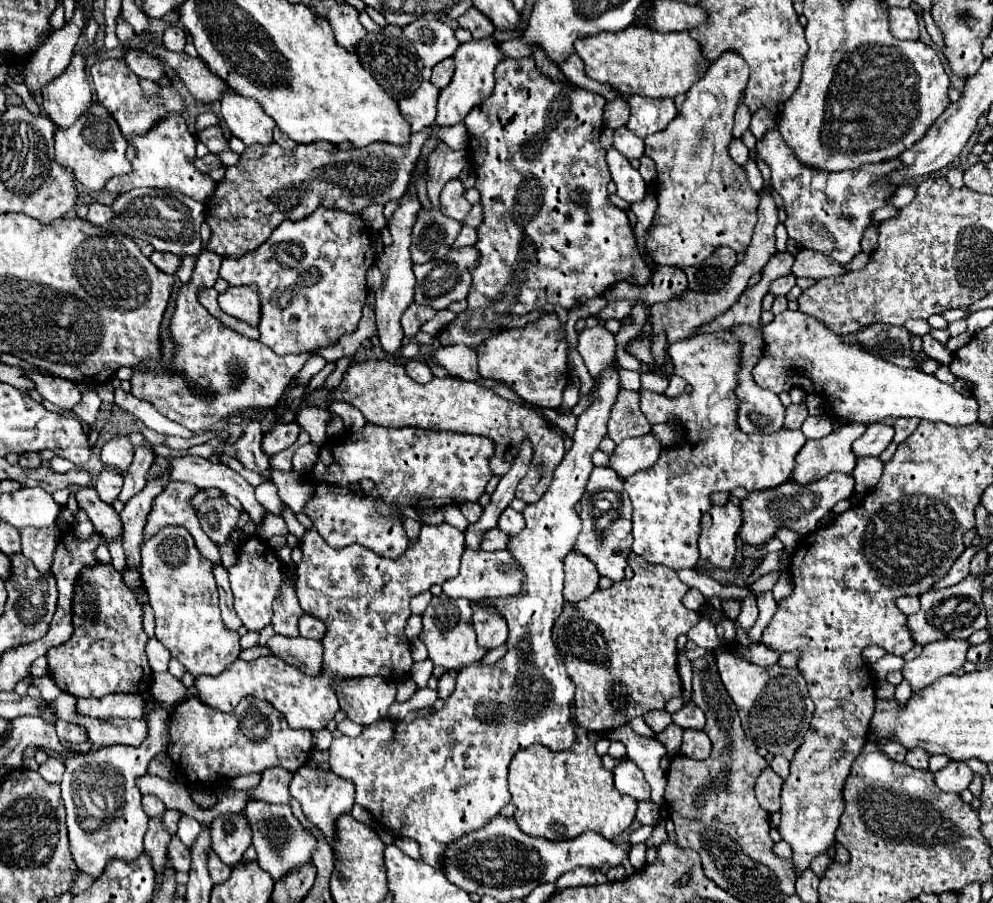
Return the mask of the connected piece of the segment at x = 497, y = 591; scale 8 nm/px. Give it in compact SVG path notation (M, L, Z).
M465 549L461 555L461 569L459 575L453 579L447 579L443 583L443 591L451 599L469 599L469 601L479 601L483 597L505 597L511 593L517 593L521 585L521 573L519 567L515 565L513 557L509 557L507 551L473 551Z

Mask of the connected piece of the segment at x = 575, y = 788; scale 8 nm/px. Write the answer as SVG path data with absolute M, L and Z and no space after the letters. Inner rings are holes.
M589 737L579 739L567 751L549 751L543 745L531 745L521 749L511 765L509 765L509 791L513 795L513 803L517 805L515 821L519 829L527 835L545 837L545 839L571 839L585 831L595 831L605 839L613 841L621 831L625 831L635 819L637 801L633 797L623 797L615 785L613 777L601 765L601 757L595 753L595 743Z

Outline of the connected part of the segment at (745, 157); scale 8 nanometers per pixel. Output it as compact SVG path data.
M733 139L733 141L731 141L731 145L729 145L729 153L731 153L731 157L733 157L735 163L739 163L739 165L747 165L747 161L749 161L749 149L743 145L741 139Z

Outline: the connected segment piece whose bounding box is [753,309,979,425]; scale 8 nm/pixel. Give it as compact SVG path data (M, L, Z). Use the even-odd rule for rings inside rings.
M783 311L775 315L769 325L763 325L763 357L753 369L753 379L759 387L769 389L773 393L789 393L793 387L803 389L805 393L825 395L825 401L833 399L835 421L839 423L875 423L883 419L899 419L899 417L917 417L929 421L943 421L949 425L971 425L977 421L977 401L973 397L963 397L953 389L953 385L941 383L935 375L927 375L921 369L903 369L881 357L871 355L859 343L845 343L841 335L827 329L827 325L813 315L801 311Z

